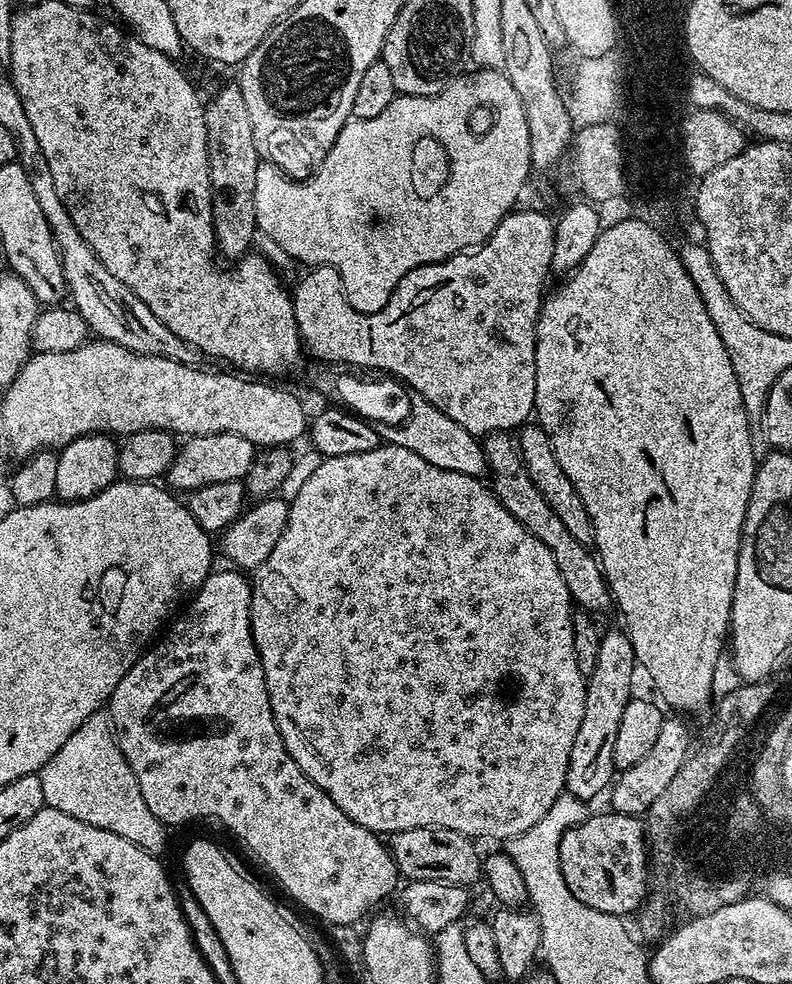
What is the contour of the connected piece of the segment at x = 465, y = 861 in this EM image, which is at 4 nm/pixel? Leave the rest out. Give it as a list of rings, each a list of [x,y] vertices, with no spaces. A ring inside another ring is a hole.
[[[415,828],[394,832],[390,836],[396,871],[405,881],[433,880],[456,884],[467,890],[472,888],[471,884],[480,884],[482,880],[482,853],[472,844],[475,844],[473,837],[449,828]]]

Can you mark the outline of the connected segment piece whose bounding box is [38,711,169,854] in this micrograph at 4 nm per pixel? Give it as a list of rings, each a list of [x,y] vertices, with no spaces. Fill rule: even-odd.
[[[103,711],[95,712],[86,722],[82,722],[82,726],[74,730],[70,738],[66,738],[62,750],[58,750],[58,754],[46,762],[38,775],[47,807],[62,810],[62,814],[70,814],[70,818],[78,818],[78,822],[110,830],[118,834],[118,838],[126,838],[126,842],[134,842],[134,846],[153,854],[160,854],[167,846],[169,829],[157,816],[150,814],[150,806],[146,806],[146,798],[142,798],[138,778],[122,754],[109,717]]]

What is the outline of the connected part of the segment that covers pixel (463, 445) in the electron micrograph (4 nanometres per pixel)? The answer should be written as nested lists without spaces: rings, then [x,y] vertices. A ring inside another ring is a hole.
[[[408,388],[405,393],[408,400],[408,416],[400,426],[388,422],[381,423],[377,427],[381,441],[402,446],[406,450],[414,450],[420,458],[425,458],[426,462],[438,466],[439,469],[477,478],[483,477],[487,473],[487,464],[483,445],[477,437],[464,427],[458,426],[453,419],[447,418],[446,414],[426,401],[418,391]]]

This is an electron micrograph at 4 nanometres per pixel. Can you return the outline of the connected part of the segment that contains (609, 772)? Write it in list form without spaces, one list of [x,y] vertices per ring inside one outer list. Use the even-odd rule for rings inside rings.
[[[612,628],[609,632],[605,631],[601,635],[598,663],[587,676],[584,686],[586,706],[582,714],[582,726],[578,726],[578,738],[574,738],[574,746],[570,750],[570,762],[564,786],[570,795],[577,796],[585,802],[592,802],[604,787],[605,791],[613,783],[614,738],[618,738],[622,713],[634,699],[632,675],[638,672],[634,646],[630,642],[627,631],[617,628]]]

